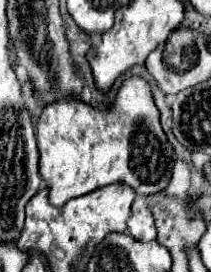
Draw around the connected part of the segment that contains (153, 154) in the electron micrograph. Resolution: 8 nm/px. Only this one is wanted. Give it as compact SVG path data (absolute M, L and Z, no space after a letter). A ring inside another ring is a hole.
M128 78L118 90L114 106L104 112L76 98L44 106L36 122L36 138L40 176L48 188L48 200L56 208L114 182L132 186L140 196L158 194L168 184L174 166L174 152L160 126L150 84L142 78Z

